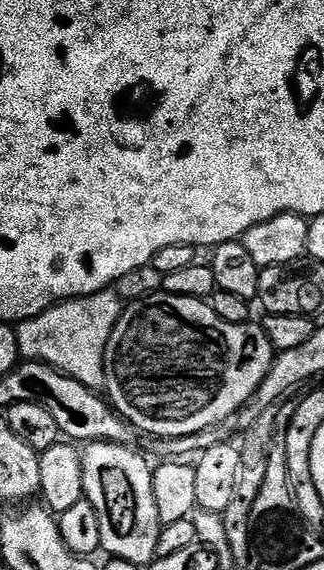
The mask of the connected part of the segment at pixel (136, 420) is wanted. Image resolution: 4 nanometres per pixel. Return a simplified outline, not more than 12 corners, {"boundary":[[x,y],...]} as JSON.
{"boundary":[[130,300],[103,387],[159,441],[236,415],[277,352],[210,302]]}

